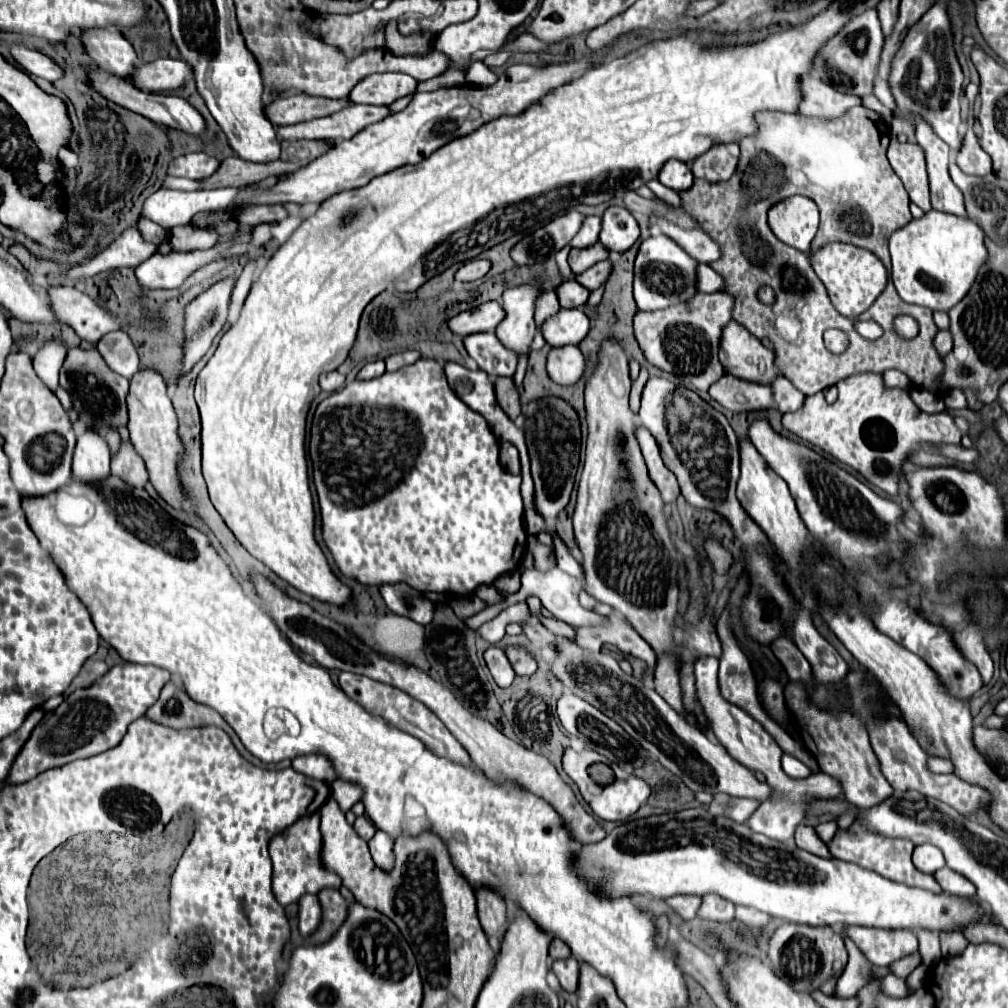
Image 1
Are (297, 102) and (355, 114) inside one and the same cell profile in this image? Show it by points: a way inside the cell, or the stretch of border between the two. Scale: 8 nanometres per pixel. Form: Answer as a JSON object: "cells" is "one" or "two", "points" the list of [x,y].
{"cells":"two","points":[[276,127],[295,125],[296,123],[312,121],[312,119],[328,117],[328,115],[333,115],[345,109],[349,102]]}

